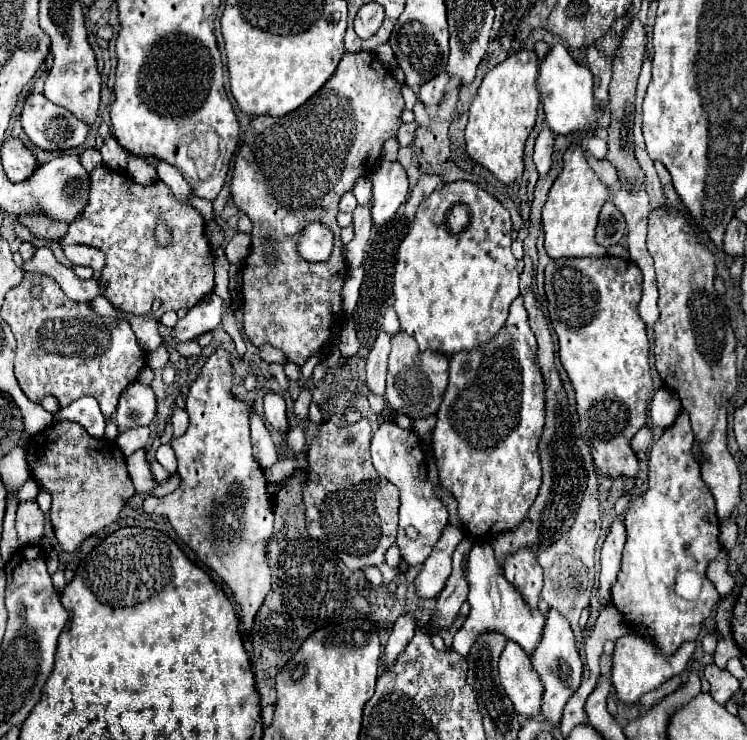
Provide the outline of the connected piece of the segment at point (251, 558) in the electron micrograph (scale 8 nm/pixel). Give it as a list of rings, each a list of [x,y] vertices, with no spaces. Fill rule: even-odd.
[[[218,350],[206,360],[202,374],[194,380],[186,396],[186,412],[190,416],[186,434],[170,442],[178,458],[180,486],[162,498],[148,496],[144,510],[148,514],[168,516],[178,538],[228,584],[240,604],[242,632],[248,636],[254,614],[270,592],[266,544],[272,534],[274,514],[264,470],[252,454],[250,408],[232,396],[232,384],[230,354]],[[234,482],[242,484],[244,498],[230,494]]]

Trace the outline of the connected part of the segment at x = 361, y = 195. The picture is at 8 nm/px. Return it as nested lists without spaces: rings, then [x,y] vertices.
[[[368,176],[358,178],[358,182],[356,182],[356,186],[354,186],[352,192],[354,192],[354,196],[356,196],[356,200],[360,204],[364,204],[366,200],[370,200],[372,198],[372,182],[370,182],[370,178]]]

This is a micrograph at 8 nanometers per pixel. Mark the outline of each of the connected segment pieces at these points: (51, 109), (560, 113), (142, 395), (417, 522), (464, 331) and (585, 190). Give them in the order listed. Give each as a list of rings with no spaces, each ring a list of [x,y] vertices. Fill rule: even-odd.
[[[30,94],[26,98],[20,120],[24,132],[42,150],[78,148],[90,130],[88,124],[76,120],[68,110],[56,106],[44,94]]]
[[[562,44],[552,46],[544,58],[538,74],[538,90],[546,122],[554,134],[576,134],[582,130],[596,128],[600,122],[600,108],[594,98],[594,78],[586,64],[578,64]]]
[[[140,382],[130,384],[118,402],[118,410],[114,414],[114,422],[118,426],[118,434],[134,426],[148,426],[156,414],[156,394],[150,386]]]
[[[384,422],[372,436],[370,452],[376,472],[380,476],[386,476],[400,490],[400,526],[396,544],[402,552],[402,558],[410,566],[422,564],[430,556],[432,548],[442,536],[444,526],[448,524],[448,510],[446,504],[436,498],[434,488],[428,480],[426,458],[422,452],[420,438],[414,430],[404,430],[394,422]]]
[[[456,180],[442,184],[428,198],[422,200],[408,236],[400,244],[394,272],[394,308],[400,318],[400,326],[412,338],[416,338],[420,352],[440,350],[448,356],[460,350],[472,350],[488,342],[506,322],[510,302],[520,294],[516,258],[510,252],[512,244],[510,212],[486,190],[468,180]],[[454,204],[464,204],[470,210],[470,224],[460,234],[452,234],[446,226],[448,210]]]
[[[572,144],[564,152],[564,168],[554,180],[548,200],[542,208],[542,228],[544,228],[544,246],[550,258],[572,258],[572,256],[604,256],[604,246],[596,244],[596,222],[602,204],[608,198],[608,186],[594,174],[584,158],[580,144]]]

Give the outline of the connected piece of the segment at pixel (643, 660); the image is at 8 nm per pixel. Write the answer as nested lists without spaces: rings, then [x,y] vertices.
[[[628,632],[622,638],[618,638],[614,654],[612,654],[612,670],[610,670],[610,678],[612,678],[618,700],[622,700],[626,704],[634,704],[640,700],[640,696],[644,692],[658,688],[662,682],[666,682],[674,674],[682,672],[694,654],[694,648],[696,648],[696,642],[684,642],[674,656],[664,658],[654,644],[650,644],[644,636],[636,634],[636,632]]]

